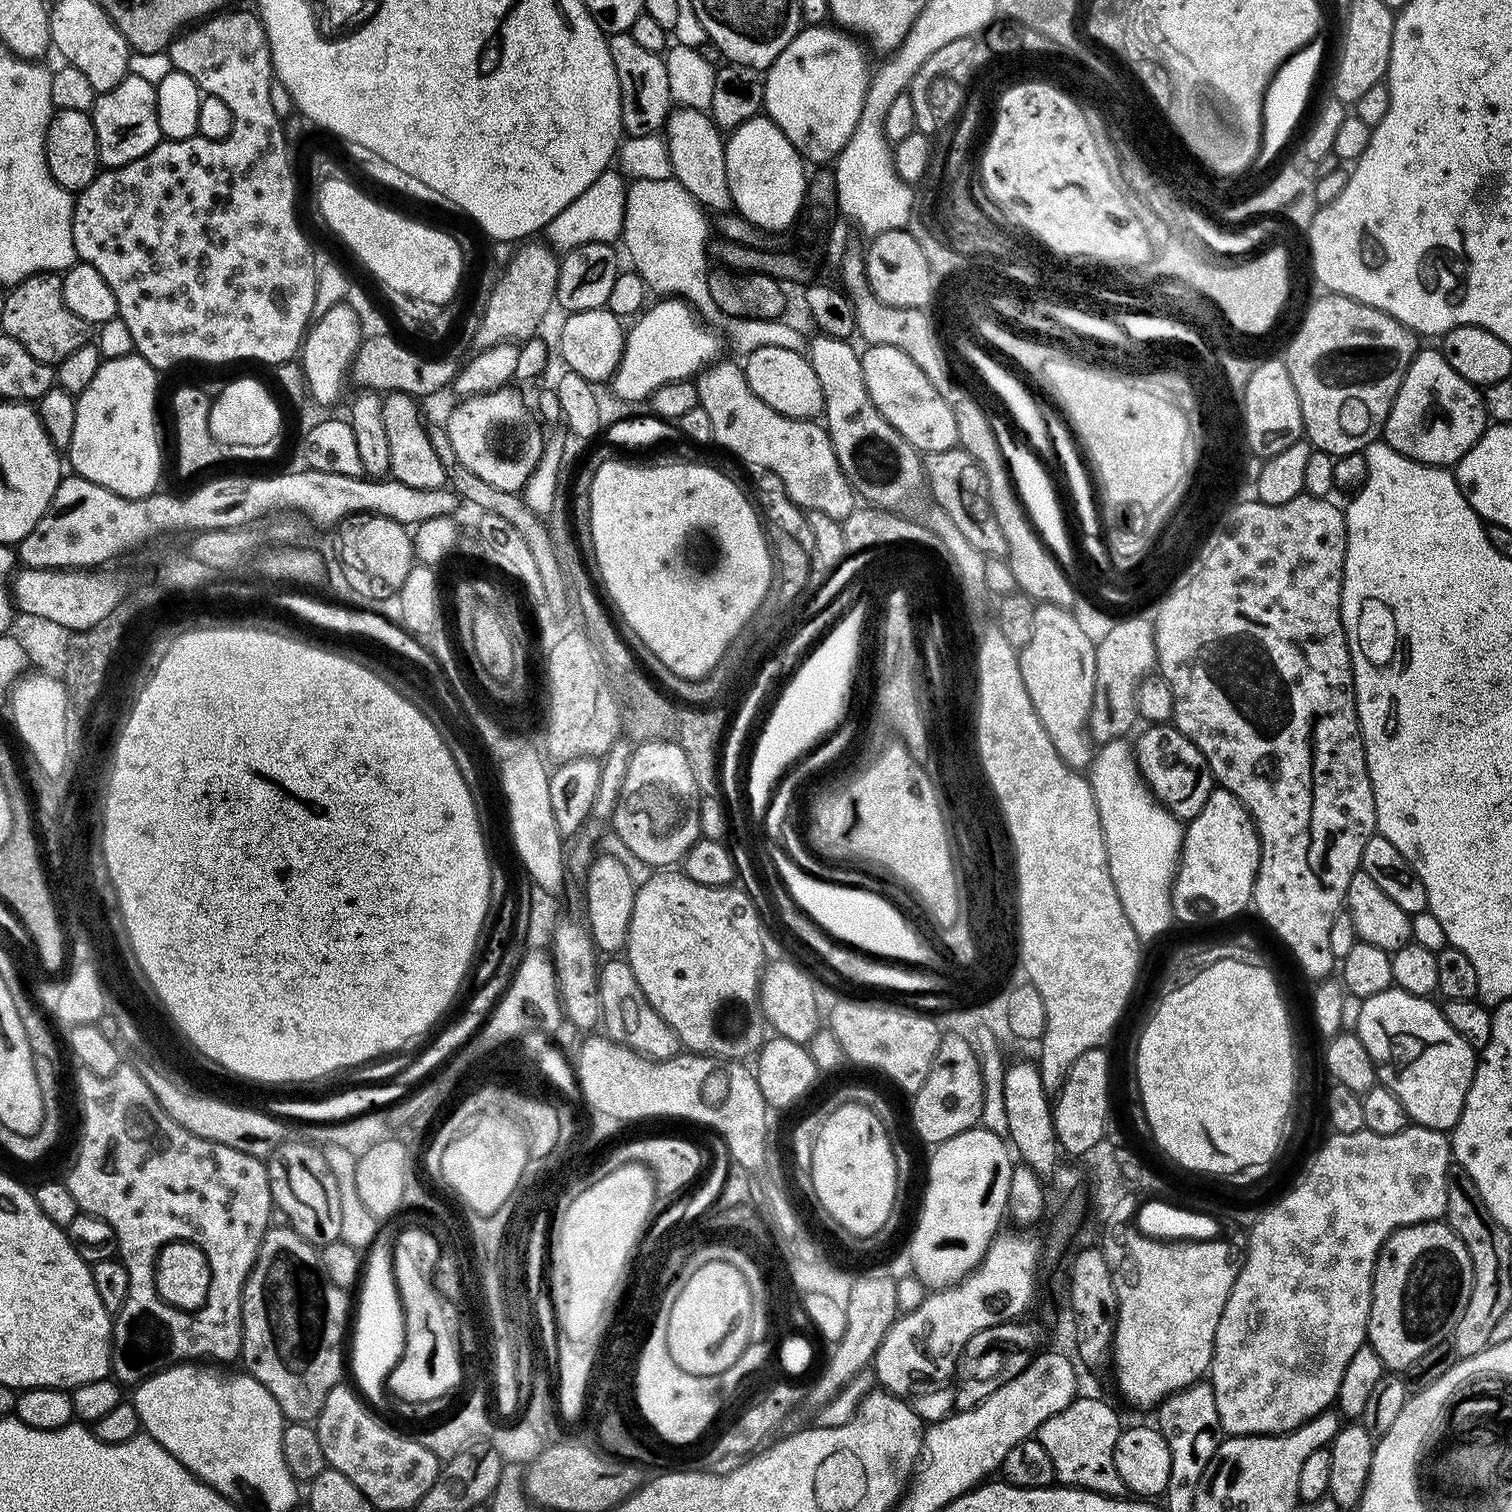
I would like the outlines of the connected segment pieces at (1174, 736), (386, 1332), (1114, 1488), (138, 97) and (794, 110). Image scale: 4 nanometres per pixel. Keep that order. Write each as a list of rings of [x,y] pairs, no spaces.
[[[1171,723],[1152,724],[1137,740],[1134,740],[1136,765],[1144,778],[1152,795],[1176,815],[1181,822],[1193,820],[1206,806],[1206,798],[1210,798],[1214,781],[1212,771],[1198,746],[1190,742]]]
[[[376,1242],[372,1244],[370,1251],[367,1253],[368,1256],[368,1265],[366,1263],[362,1268],[362,1282],[364,1278],[364,1285],[360,1288],[360,1305],[355,1305],[354,1308],[354,1332],[356,1328],[356,1337],[351,1337],[350,1340],[350,1376],[352,1372],[352,1376],[356,1379],[356,1384],[361,1388],[359,1391],[363,1393],[365,1397],[369,1396],[372,1400],[380,1400],[383,1396],[386,1396],[385,1388],[386,1381],[388,1379],[388,1375],[392,1373],[392,1368],[400,1361],[400,1356],[404,1353],[404,1309],[400,1306],[400,1293],[396,1290],[396,1276],[392,1273],[392,1250],[393,1245],[391,1243],[381,1244],[381,1242]]]
[[[1081,1395],[1074,1399],[1060,1413],[1056,1413],[1040,1424],[1038,1439],[1046,1446],[1046,1454],[1050,1454],[1050,1462],[1054,1462],[1056,1480],[1069,1488],[1081,1488],[1087,1492],[1097,1492],[1109,1498],[1120,1498],[1125,1495],[1124,1478],[1118,1474],[1114,1462],[1114,1450],[1122,1431],[1120,1416],[1104,1400],[1095,1400],[1092,1396]]]
[[[130,74],[114,86],[114,90],[99,93],[90,113],[94,122],[94,134],[98,138],[98,154],[105,169],[121,168],[142,154],[150,154],[161,142],[156,105],[156,84],[144,76]]]
[[[804,26],[800,33],[778,54],[778,58],[766,69],[764,76],[764,107],[768,119],[781,128],[786,138],[805,161],[824,166],[835,161],[836,155],[846,146],[858,126],[862,106],[868,90],[870,68],[864,57],[864,48],[855,40],[855,35],[831,26]]]

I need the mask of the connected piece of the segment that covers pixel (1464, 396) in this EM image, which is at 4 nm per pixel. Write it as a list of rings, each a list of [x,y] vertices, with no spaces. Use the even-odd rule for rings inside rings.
[[[1421,347],[1394,398],[1382,440],[1420,464],[1452,466],[1480,441],[1489,424],[1481,389],[1466,382],[1466,378],[1446,362],[1443,351]]]

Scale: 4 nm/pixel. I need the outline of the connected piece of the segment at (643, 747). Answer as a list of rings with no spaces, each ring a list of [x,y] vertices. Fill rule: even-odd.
[[[645,740],[641,743],[637,743],[632,749],[632,756],[629,758],[628,769],[626,770],[626,778],[622,782],[622,790],[620,791],[620,797],[618,802],[614,806],[614,810],[610,814],[610,824],[611,831],[616,832],[619,838],[622,838],[623,842],[631,849],[632,853],[636,854],[638,858],[642,858],[642,861],[652,865],[653,869],[664,870],[672,864],[675,860],[681,861],[686,853],[691,849],[692,845],[696,843],[697,840],[701,839],[700,830],[700,802],[702,799],[702,785],[699,780],[697,780],[694,770],[692,769],[692,763],[690,758],[686,758],[686,754],[682,749],[680,749],[679,744],[671,740]]]

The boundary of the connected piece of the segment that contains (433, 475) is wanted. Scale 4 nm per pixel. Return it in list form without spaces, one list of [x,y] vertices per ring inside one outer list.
[[[389,392],[383,402],[382,422],[386,426],[386,438],[390,438],[391,479],[422,490],[445,487],[442,462],[438,454],[434,454],[434,446],[430,446],[426,420],[420,417],[420,408],[416,405],[419,403],[405,392]]]

